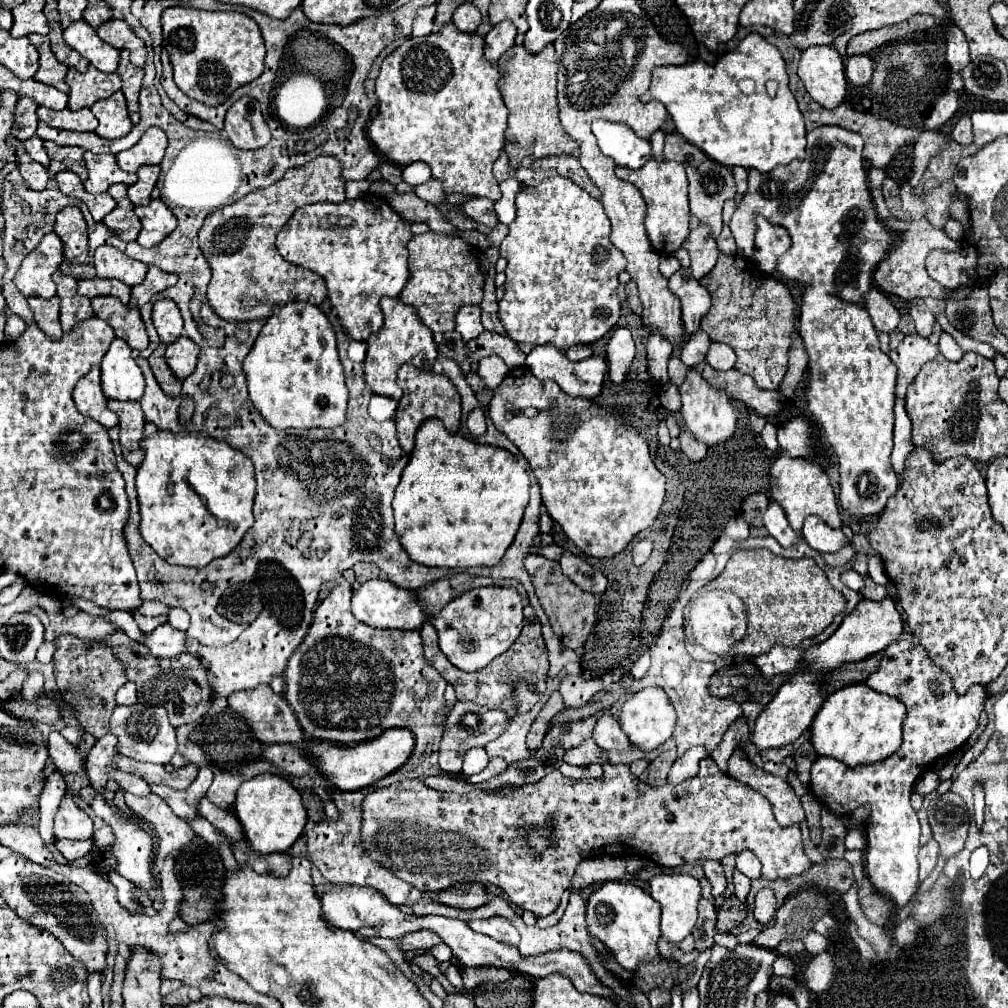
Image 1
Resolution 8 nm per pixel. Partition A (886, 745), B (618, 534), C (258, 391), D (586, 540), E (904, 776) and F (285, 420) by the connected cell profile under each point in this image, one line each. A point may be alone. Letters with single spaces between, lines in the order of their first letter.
A
B D
C F
E

